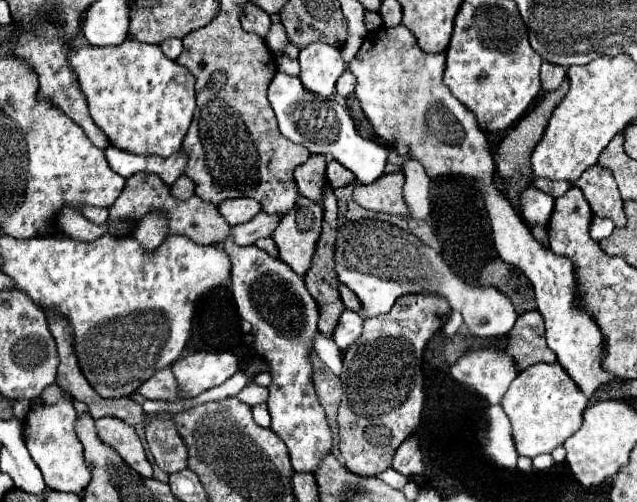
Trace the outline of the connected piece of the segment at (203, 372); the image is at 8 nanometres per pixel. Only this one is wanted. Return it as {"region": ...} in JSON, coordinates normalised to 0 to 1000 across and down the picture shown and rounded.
{"region":[[[314,699],[279,715],[270,727],[270,743],[279,759],[283,795],[301,795],[314,783],[349,767],[361,747],[374,739],[374,715],[364,703],[327,703]]]}

